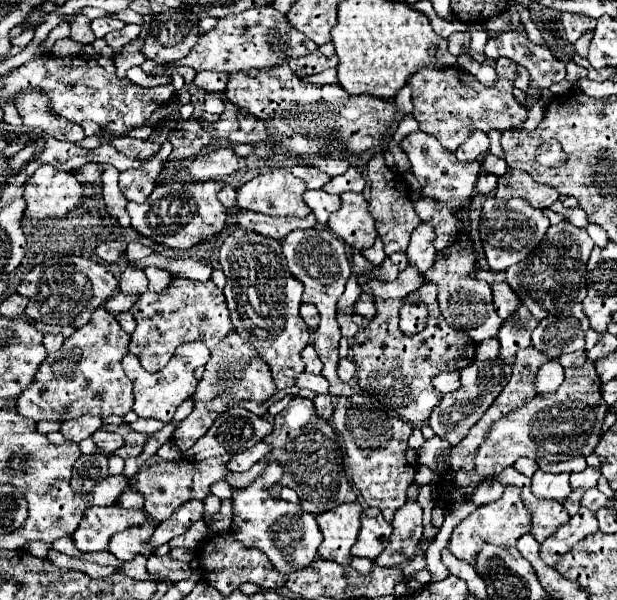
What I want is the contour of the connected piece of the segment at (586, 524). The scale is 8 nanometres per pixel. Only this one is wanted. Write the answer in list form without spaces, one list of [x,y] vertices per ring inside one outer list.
[[[580,508],[576,516],[572,516],[564,526],[560,526],[552,536],[548,536],[540,546],[540,558],[554,566],[576,542],[586,538],[588,534],[598,532],[598,520],[594,512]]]

